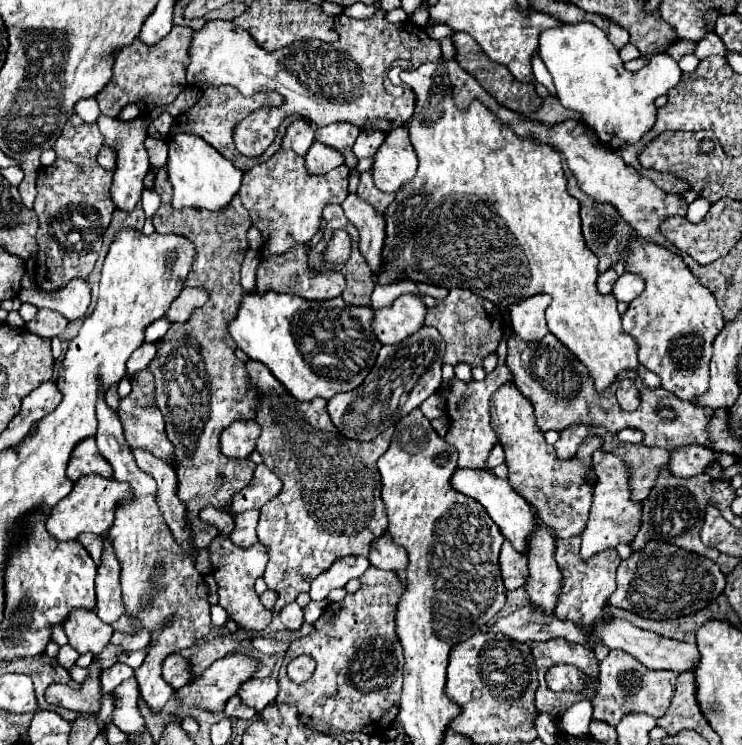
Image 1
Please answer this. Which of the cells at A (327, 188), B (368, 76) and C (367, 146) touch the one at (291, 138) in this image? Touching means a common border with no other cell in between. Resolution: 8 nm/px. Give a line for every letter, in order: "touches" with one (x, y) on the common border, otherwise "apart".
A: touches (294, 151)
B: touches (309, 120)
C: apart

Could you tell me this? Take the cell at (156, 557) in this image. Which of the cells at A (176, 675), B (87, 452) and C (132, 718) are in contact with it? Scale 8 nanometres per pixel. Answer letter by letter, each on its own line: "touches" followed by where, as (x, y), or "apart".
A: touches (161, 673)
B: touches (103, 457)
C: touches (137, 684)

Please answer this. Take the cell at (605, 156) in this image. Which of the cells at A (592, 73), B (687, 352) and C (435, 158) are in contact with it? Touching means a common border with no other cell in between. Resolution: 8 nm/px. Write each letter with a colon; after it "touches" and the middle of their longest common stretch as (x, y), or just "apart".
A: touches (607, 147)
B: touches (657, 244)
C: touches (496, 115)

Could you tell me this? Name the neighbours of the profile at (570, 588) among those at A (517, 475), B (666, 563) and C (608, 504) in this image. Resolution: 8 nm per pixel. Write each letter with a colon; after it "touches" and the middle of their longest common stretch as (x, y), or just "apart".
A: touches (568, 537)
B: touches (615, 583)
C: touches (594, 554)

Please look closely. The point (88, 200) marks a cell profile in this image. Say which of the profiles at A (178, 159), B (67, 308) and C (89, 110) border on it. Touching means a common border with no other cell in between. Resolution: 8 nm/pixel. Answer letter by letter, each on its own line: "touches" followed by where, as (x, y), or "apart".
A: apart
B: touches (62, 286)
C: touches (83, 119)

